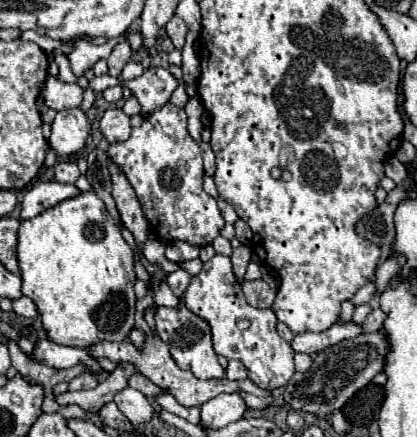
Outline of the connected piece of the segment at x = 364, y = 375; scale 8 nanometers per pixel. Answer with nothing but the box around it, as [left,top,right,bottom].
[284,334,386,420]

